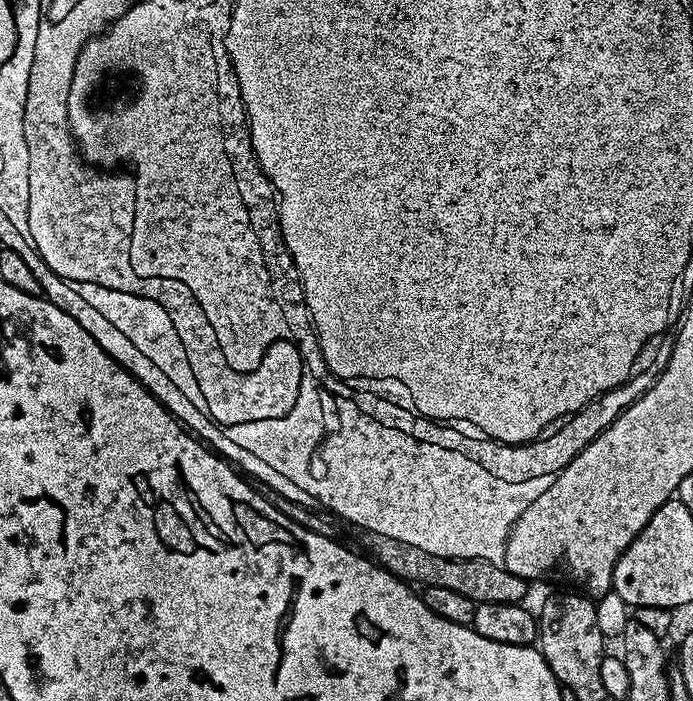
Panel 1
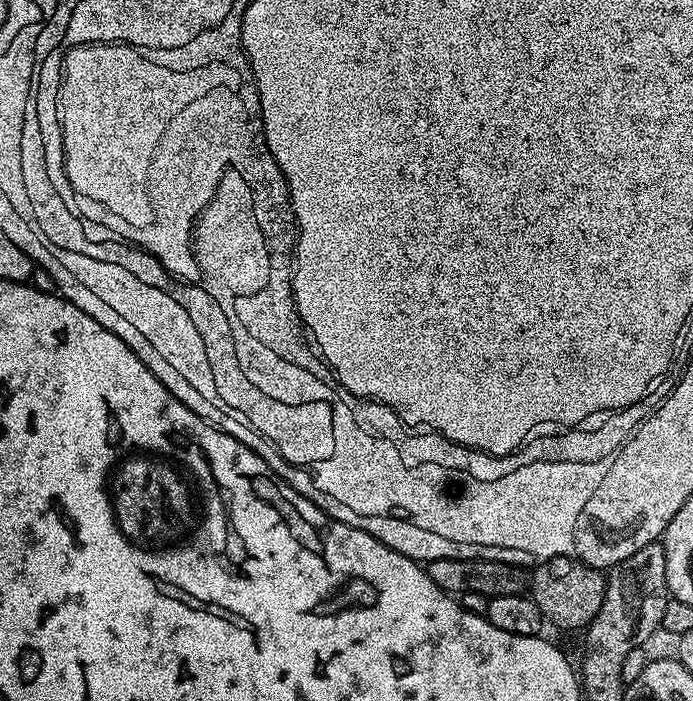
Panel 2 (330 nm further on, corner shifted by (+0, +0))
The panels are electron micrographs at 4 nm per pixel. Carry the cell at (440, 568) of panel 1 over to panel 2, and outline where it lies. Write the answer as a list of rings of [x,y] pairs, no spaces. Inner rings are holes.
[[[550,556],[546,562],[535,565],[530,572],[530,595],[544,615],[545,621],[556,628],[587,629],[594,614],[602,607],[602,598],[608,589],[605,573],[591,568],[571,556]]]

